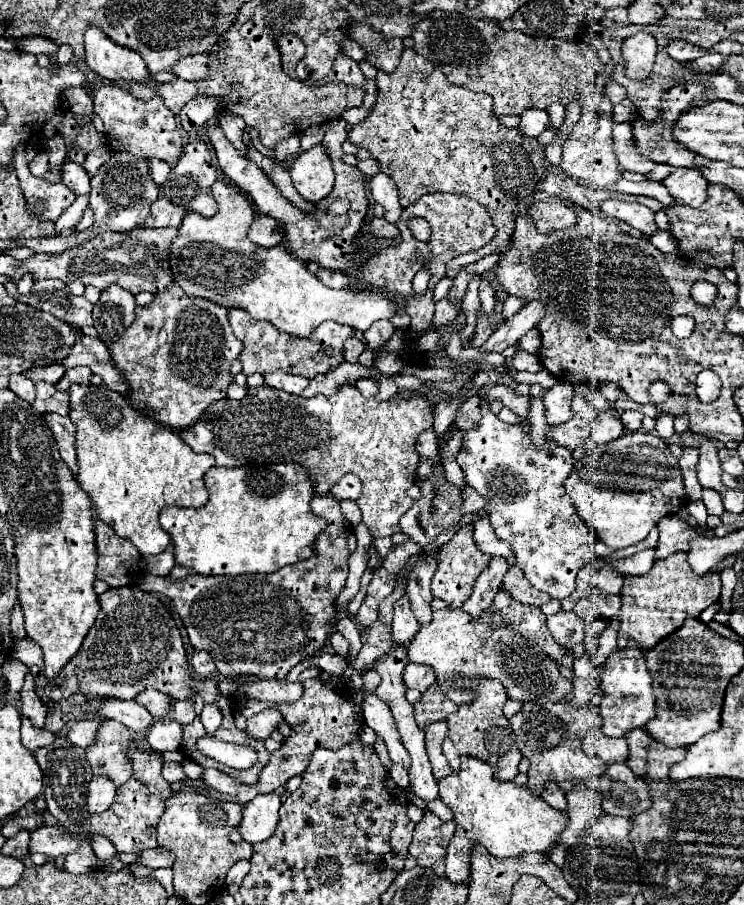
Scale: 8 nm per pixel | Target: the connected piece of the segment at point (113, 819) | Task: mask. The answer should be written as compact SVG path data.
M136 745L130 747L128 755L132 759L132 769L134 769L130 781L118 787L116 801L110 805L108 811L90 817L90 827L92 831L106 835L114 843L116 851L140 853L140 851L158 847L156 821L162 815L164 801L172 795L172 789L170 789L170 783L160 775L162 755L140 751Z

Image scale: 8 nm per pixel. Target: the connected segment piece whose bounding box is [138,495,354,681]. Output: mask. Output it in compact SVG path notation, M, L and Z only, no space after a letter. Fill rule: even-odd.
M314 495L312 513L326 519L326 529L314 541L314 555L306 561L282 567L276 573L268 575L238 575L238 577L202 577L190 575L182 581L168 581L166 577L152 577L144 575L138 583L142 591L160 591L168 595L176 611L182 617L182 623L188 631L190 643L194 649L204 649L216 661L218 673L224 677L266 677L266 679L284 679L288 671L304 659L318 655L334 629L336 617L336 597L346 583L348 577L348 547L346 539L352 533L352 523L342 515L338 499L332 495Z

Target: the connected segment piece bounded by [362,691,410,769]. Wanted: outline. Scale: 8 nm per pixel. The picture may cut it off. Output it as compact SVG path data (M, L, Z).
M366 691L364 703L362 703L362 715L364 715L364 723L370 729L374 729L374 733L378 733L384 739L384 743L388 745L390 759L394 763L400 763L402 767L410 769L410 755L408 755L408 751L404 751L394 717L392 717L388 705L384 701L380 701L380 697L374 691Z

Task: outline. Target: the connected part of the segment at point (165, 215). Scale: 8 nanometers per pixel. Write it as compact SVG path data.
M160 197L156 203L152 203L146 225L148 227L180 227L182 217L184 217L184 209L170 203L166 197Z

